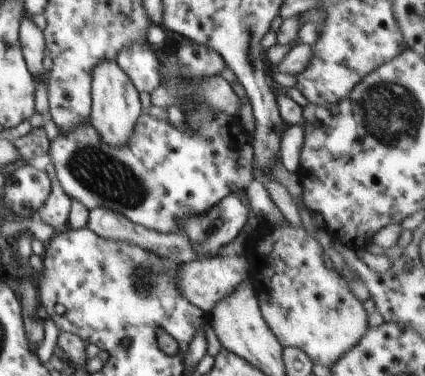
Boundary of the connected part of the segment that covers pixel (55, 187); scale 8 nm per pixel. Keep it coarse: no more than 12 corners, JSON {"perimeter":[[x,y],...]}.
{"perimeter":[[53,164],[49,198],[38,211],[40,220],[54,229],[68,224],[72,199],[56,180]]}

